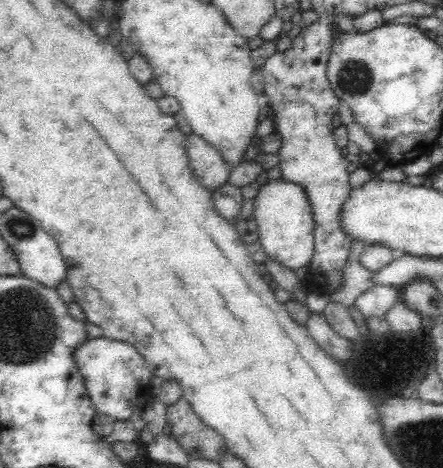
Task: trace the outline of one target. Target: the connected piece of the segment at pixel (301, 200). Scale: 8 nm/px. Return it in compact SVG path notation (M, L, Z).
M269 180L253 198L253 215L259 240L270 259L294 270L310 266L314 252L314 219L306 191L300 184L284 180Z

